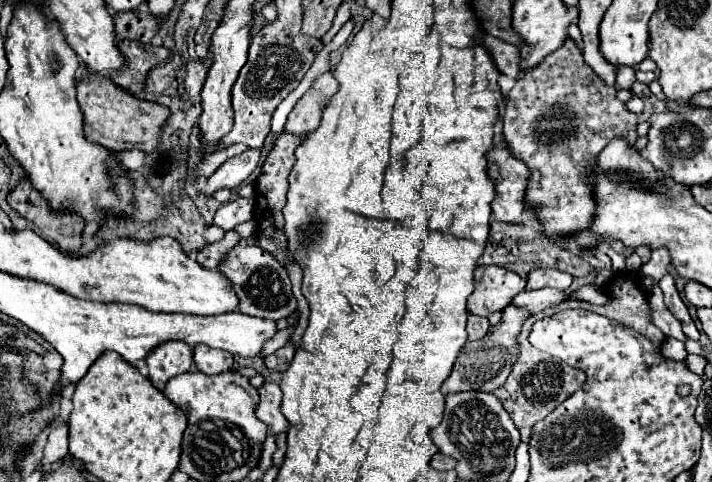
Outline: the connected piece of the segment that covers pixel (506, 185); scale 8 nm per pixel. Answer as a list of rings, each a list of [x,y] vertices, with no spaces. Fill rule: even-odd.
[[[495,145],[489,153],[489,161],[501,167],[501,179],[497,181],[497,197],[493,199],[493,215],[499,221],[519,225],[525,211],[525,193],[529,183],[529,169],[519,159],[511,157],[507,145]]]

